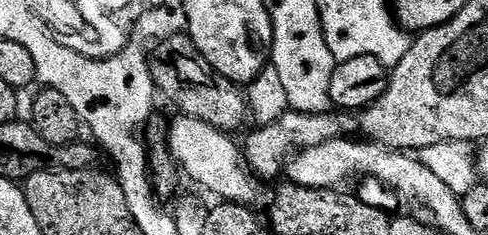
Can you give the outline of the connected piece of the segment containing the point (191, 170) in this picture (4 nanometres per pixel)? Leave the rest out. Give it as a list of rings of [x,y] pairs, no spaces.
[[[177,115],[177,118],[167,125],[167,140],[180,172],[188,180],[190,177],[191,180],[198,181],[207,192],[222,197],[222,202],[252,206],[253,200],[260,195],[262,182],[246,165],[242,146],[238,142],[236,145],[230,134],[211,127],[211,123],[203,123],[203,119]]]

